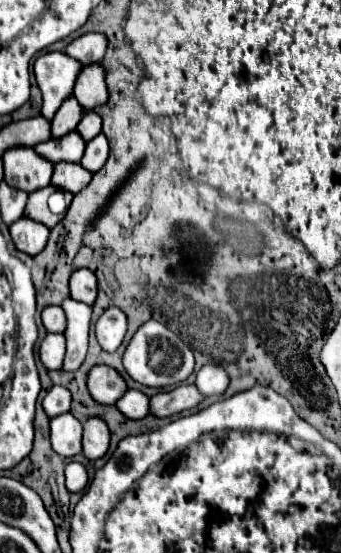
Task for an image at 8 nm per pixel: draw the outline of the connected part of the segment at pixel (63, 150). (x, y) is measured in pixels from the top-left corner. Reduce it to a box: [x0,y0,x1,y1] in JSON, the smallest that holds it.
[35,131,85,165]

